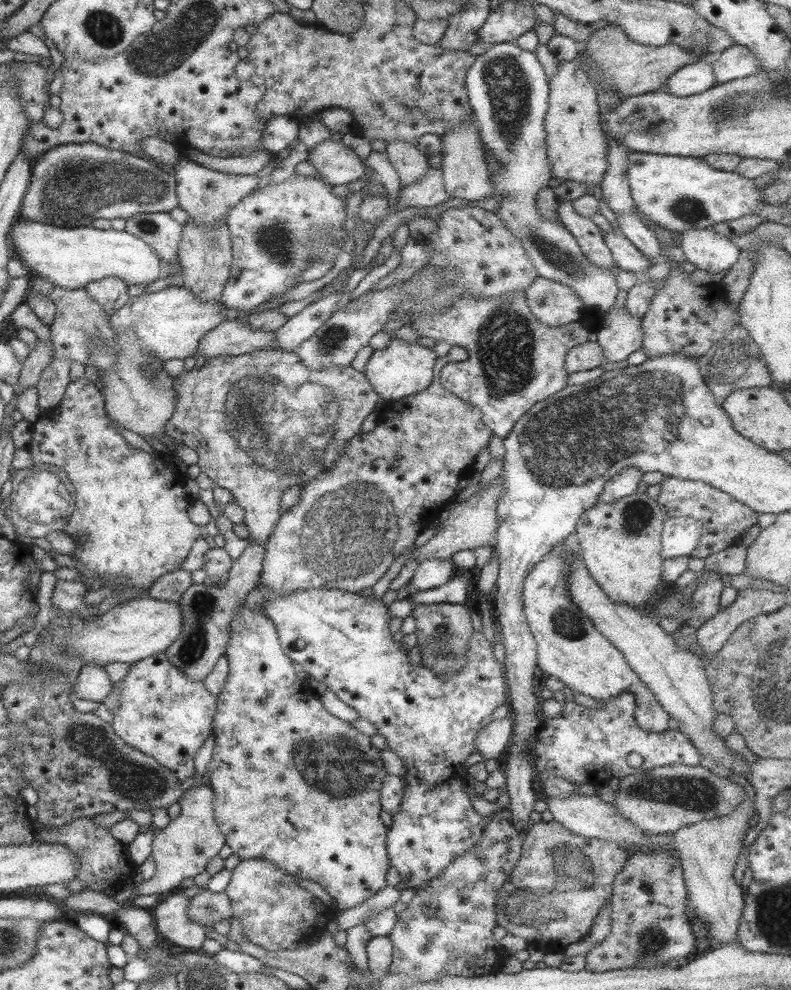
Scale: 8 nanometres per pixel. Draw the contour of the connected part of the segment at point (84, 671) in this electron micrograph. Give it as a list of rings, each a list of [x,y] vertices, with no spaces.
[[[102,664],[83,665],[75,684],[77,698],[97,703],[102,703],[113,688],[113,683]]]

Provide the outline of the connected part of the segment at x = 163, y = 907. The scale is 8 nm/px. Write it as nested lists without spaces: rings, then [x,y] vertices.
[[[182,892],[168,894],[168,898],[156,904],[151,912],[157,931],[176,946],[186,950],[200,950],[207,940],[206,928],[200,922],[188,918],[190,899]]]

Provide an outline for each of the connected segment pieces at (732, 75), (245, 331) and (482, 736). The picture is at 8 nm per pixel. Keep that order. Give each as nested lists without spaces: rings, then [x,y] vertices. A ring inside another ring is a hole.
[[[736,44],[720,56],[711,60],[717,83],[730,82],[762,72],[760,60],[752,55],[744,46]]]
[[[243,314],[236,320],[224,320],[208,331],[206,337],[202,337],[202,341],[198,343],[198,352],[194,353],[194,357],[206,356],[210,359],[220,354],[239,355],[274,348],[274,339],[275,332],[252,330],[248,326],[248,315]]]
[[[512,716],[495,719],[484,728],[481,728],[475,738],[475,750],[485,759],[498,759],[504,752],[508,740],[512,737]]]

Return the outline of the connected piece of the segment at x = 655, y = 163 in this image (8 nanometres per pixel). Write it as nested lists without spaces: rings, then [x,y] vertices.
[[[628,153],[628,180],[638,210],[650,222],[682,234],[686,230],[710,228],[746,215],[756,214],[763,199],[754,179],[738,173],[714,170],[703,157]]]

